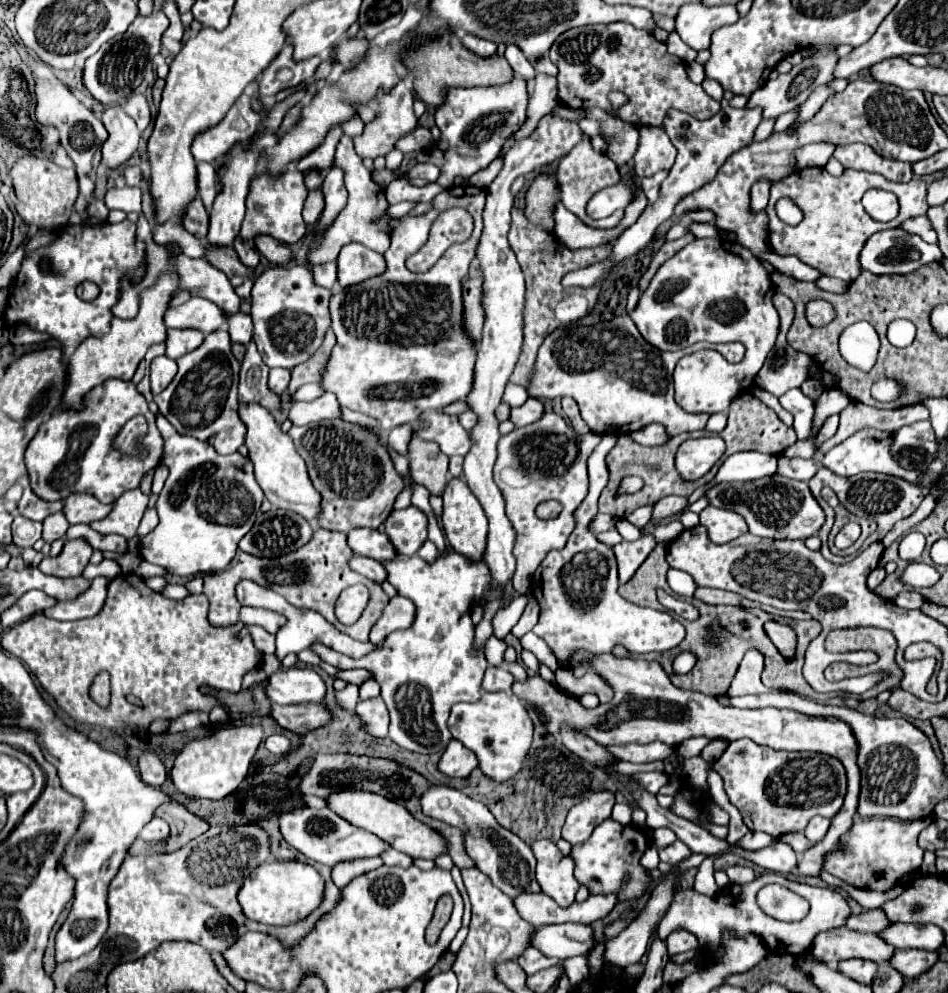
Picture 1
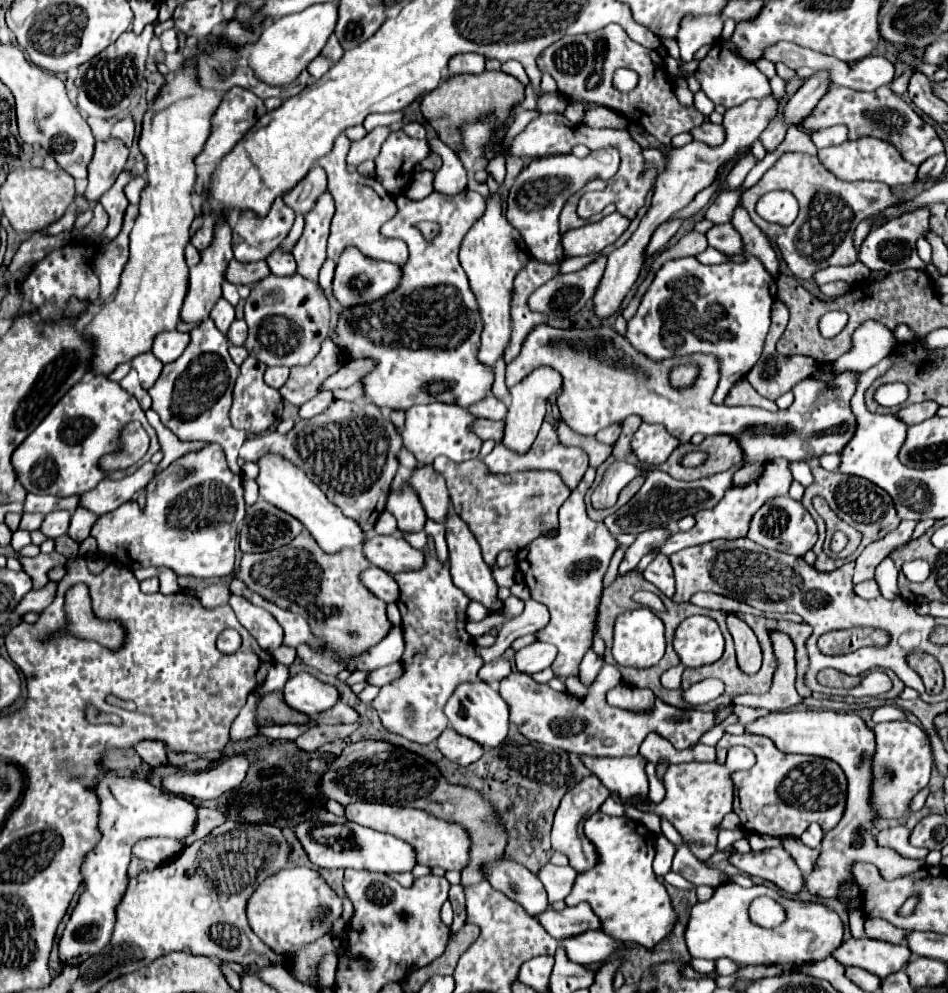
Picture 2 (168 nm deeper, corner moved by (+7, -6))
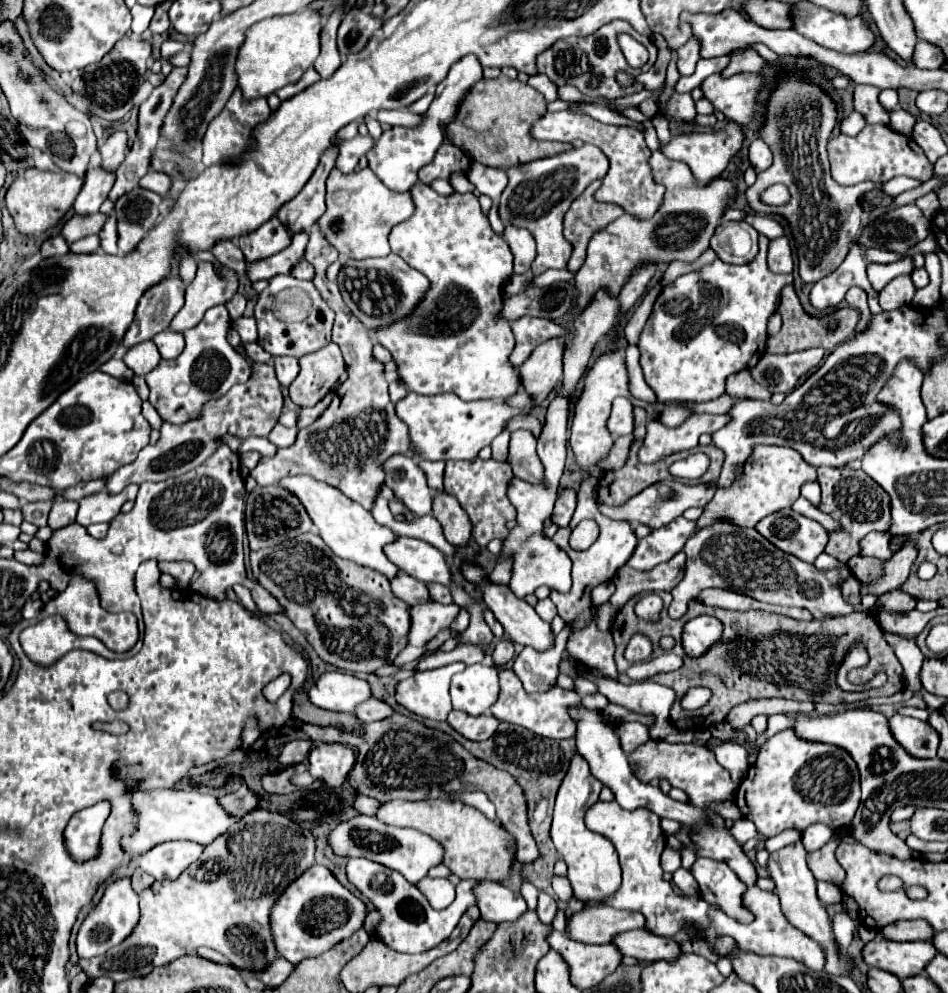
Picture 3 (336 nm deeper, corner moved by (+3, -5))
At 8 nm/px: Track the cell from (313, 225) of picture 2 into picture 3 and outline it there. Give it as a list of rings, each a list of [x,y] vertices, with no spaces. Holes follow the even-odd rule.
[[[318,225],[310,229],[310,241],[306,245],[304,259],[314,265],[316,277],[312,283],[328,303],[328,307],[336,313],[332,341],[340,345],[344,361],[348,365],[348,379],[336,389],[336,395],[330,407],[308,427],[298,431],[294,445],[286,449],[278,449],[274,457],[262,457],[250,475],[260,485],[278,483],[286,475],[308,473],[314,479],[320,479],[336,489],[340,489],[348,499],[360,503],[364,509],[372,511],[372,505],[384,485],[386,473],[382,463],[388,461],[394,453],[408,453],[408,427],[396,415],[394,405],[388,397],[388,381],[384,379],[382,365],[372,361],[372,339],[370,331],[348,313],[344,305],[338,285],[326,279],[326,267],[338,259],[336,249],[328,245],[326,237],[320,233]]]

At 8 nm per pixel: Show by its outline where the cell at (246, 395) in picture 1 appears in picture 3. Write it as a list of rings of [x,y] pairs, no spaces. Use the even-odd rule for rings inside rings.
[[[254,363],[252,379],[242,385],[234,385],[222,399],[206,403],[200,419],[190,421],[186,425],[164,423],[160,429],[160,441],[156,445],[144,447],[134,463],[120,467],[106,479],[106,493],[120,493],[130,483],[142,485],[144,481],[164,481],[198,467],[214,453],[214,449],[218,447],[214,439],[220,435],[230,433],[236,437],[250,437],[250,435],[268,437],[268,433],[272,431],[282,413],[282,407],[284,407],[284,395],[274,375],[274,365]]]

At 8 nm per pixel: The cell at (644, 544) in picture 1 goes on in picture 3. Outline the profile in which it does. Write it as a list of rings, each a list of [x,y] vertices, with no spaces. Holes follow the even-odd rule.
[[[678,517],[670,525],[654,529],[650,535],[638,541],[626,565],[638,571],[648,571],[654,565],[668,561],[684,547],[688,537],[694,533],[694,527],[696,527],[694,521],[686,521],[684,517]]]

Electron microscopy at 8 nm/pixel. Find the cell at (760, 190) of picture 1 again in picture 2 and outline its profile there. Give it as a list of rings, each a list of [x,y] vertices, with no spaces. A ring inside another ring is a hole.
[[[830,126],[824,130],[818,130],[812,134],[812,142],[818,148],[826,148],[826,146],[836,146],[848,140],[848,128],[846,126]]]

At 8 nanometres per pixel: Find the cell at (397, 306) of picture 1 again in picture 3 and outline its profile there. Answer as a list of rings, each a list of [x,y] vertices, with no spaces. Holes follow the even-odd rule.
[[[420,181],[410,193],[416,205],[414,215],[392,229],[390,247],[428,277],[430,289],[408,317],[376,329],[374,341],[392,353],[398,379],[412,393],[452,391],[464,401],[504,401],[520,387],[518,371],[508,361],[514,349],[512,329],[498,315],[504,303],[502,285],[512,275],[512,253],[492,231],[474,193],[442,197]]]

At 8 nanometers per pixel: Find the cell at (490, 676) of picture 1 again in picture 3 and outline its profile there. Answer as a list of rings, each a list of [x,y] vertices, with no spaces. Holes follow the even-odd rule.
[[[498,641],[498,643],[496,643],[496,649],[494,649],[494,653],[492,653],[494,665],[496,665],[496,667],[498,667],[498,665],[504,665],[504,663],[508,663],[512,657],[514,657],[514,645],[512,645],[510,641]]]

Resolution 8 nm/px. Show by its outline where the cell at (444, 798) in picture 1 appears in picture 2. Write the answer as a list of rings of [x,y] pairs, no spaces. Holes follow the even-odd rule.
[[[500,860],[498,864],[488,866],[486,874],[488,882],[496,890],[504,892],[514,902],[520,902],[530,916],[540,916],[548,908],[548,898],[542,882],[518,862]]]

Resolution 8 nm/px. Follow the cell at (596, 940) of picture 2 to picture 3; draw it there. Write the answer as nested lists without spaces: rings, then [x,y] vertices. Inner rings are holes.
[[[644,929],[620,933],[616,941],[612,941],[620,949],[622,955],[640,959],[640,961],[672,961],[680,955],[680,947],[674,943],[674,939],[658,937],[654,933],[648,933]]]

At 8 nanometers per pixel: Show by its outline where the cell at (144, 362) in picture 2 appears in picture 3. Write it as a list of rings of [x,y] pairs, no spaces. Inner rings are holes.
[[[144,341],[140,345],[134,345],[124,355],[124,363],[136,373],[136,375],[148,375],[148,371],[156,369],[156,363],[160,363],[162,357],[152,341]]]

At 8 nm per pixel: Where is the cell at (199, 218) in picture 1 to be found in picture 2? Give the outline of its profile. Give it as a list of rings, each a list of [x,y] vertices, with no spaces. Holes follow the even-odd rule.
[[[204,224],[204,226],[192,236],[190,244],[194,244],[198,250],[204,250],[204,248],[210,246],[212,238],[214,238],[214,226],[212,226],[212,224]]]

